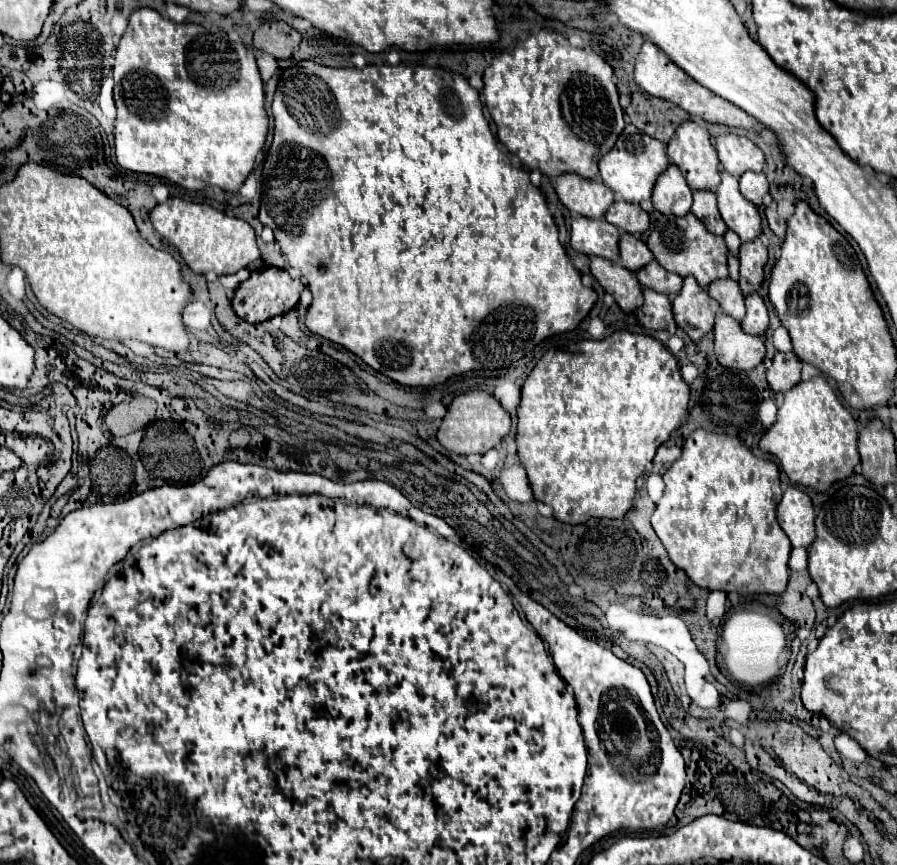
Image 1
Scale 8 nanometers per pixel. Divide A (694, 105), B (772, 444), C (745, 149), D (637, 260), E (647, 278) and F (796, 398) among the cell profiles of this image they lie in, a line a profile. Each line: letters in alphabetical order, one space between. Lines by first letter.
A
B F
C
D
E

